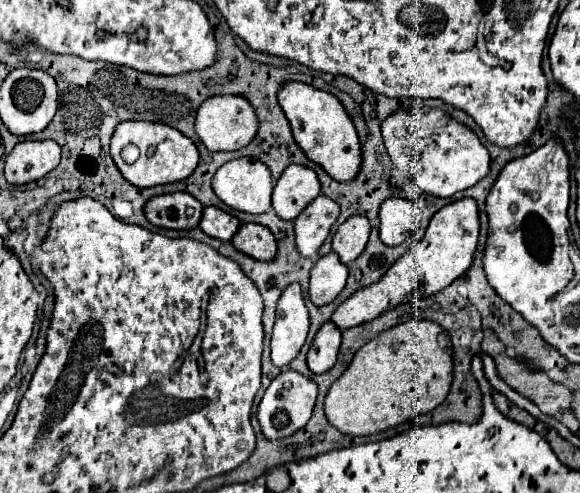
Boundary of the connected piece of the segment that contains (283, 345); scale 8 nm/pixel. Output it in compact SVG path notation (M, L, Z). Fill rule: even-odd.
M290 284L278 300L276 324L272 334L272 362L278 368L286 368L298 356L308 328L308 308L304 304L300 284Z

